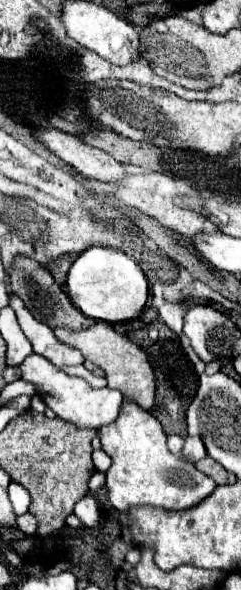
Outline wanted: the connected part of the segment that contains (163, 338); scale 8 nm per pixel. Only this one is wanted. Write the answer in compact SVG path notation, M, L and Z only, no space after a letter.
M153 321L151 325L147 325L135 333L129 333L129 337L145 349L145 353L149 355L149 361L153 365L155 377L157 377L157 403L151 413L161 421L167 435L177 433L181 437L187 437L185 411L189 407L189 401L193 401L193 397L195 397L197 375L195 375L191 361L187 359L187 355L181 349L179 337L165 323L159 323L159 321Z

